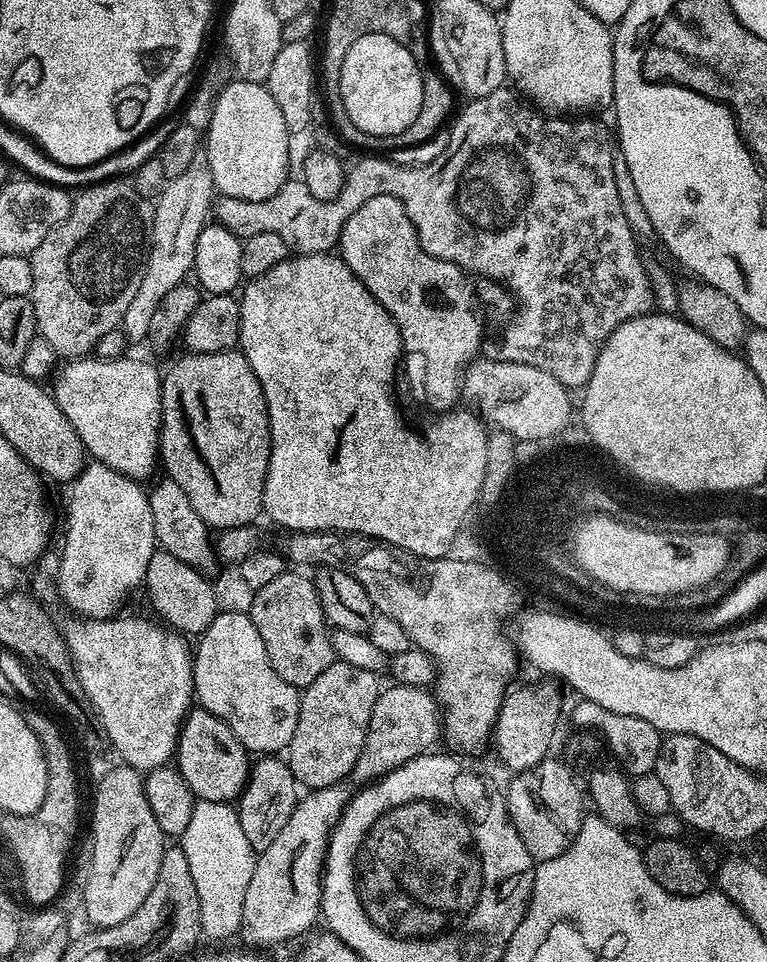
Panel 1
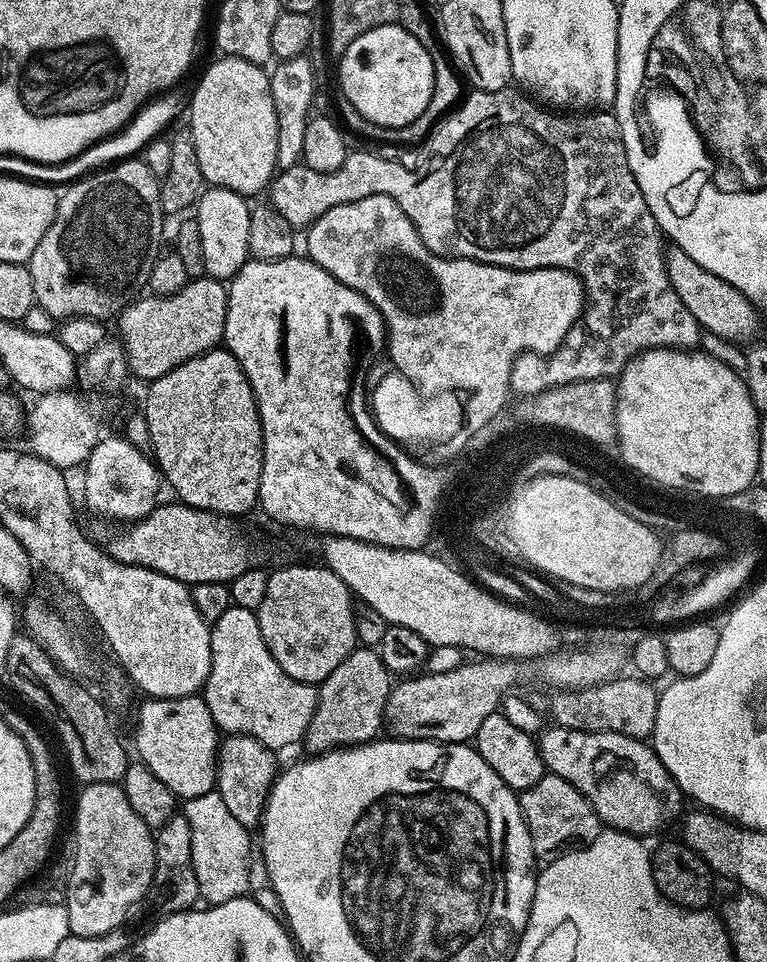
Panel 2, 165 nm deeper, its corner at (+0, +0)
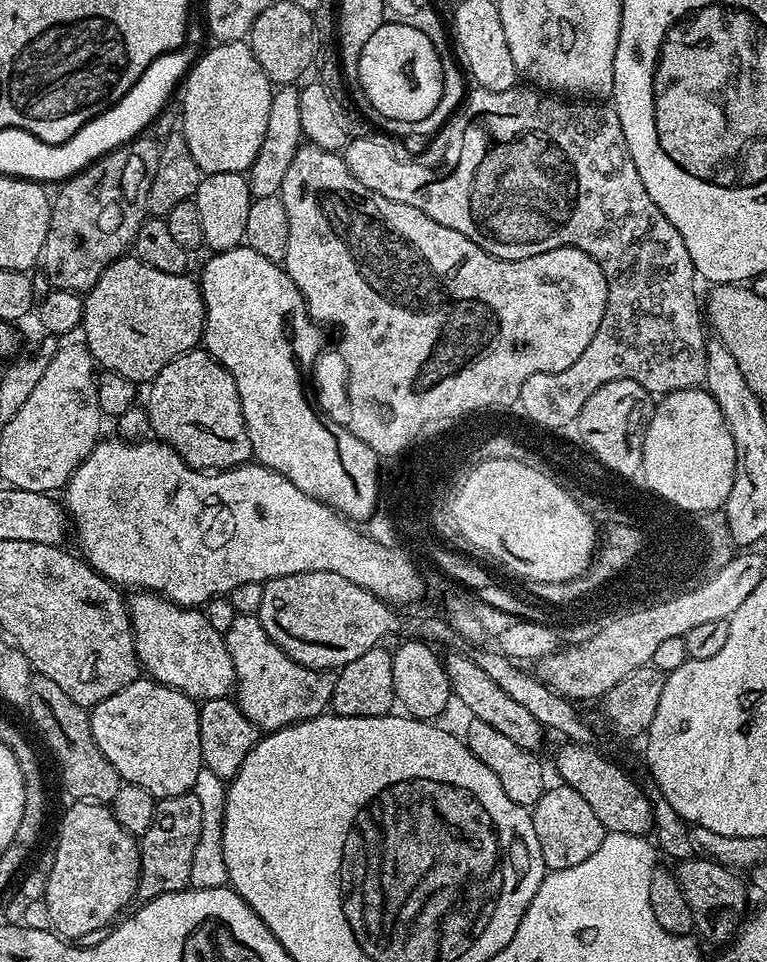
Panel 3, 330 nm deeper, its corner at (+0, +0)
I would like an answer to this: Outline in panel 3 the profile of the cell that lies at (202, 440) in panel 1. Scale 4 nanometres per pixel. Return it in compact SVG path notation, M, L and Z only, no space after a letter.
M193 350L186 354L182 354L178 358L174 358L169 364L164 364L160 373L147 385L146 391L148 391L146 409L148 411L151 435L155 437L155 439L169 444L170 447L172 447L173 450L175 450L175 452L192 468L201 470L223 470L225 468L236 468L240 464L247 464L253 459L252 447L250 446L250 434L246 430L246 422L242 414L242 402L238 398L238 386L234 386L234 378L208 351Z

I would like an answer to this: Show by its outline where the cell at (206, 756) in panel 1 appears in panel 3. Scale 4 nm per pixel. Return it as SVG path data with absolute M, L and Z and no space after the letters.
M141 678L118 690L118 694L110 694L110 698L95 704L90 715L94 742L98 742L98 750L106 754L106 762L110 762L114 770L118 770L123 783L141 787L155 798L177 796L192 791L204 762L202 742L198 734L200 710L197 701L176 688L157 684L151 678Z

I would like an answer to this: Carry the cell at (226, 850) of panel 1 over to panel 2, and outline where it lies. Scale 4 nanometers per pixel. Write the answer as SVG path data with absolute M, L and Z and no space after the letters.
M213 790L201 796L189 796L183 801L182 814L190 822L190 850L192 851L192 861L194 862L194 874L198 878L198 890L200 900L205 905L221 904L230 902L230 898L238 898L249 891L248 883L252 876L248 873L248 863L254 856L254 840L250 837L249 829L242 826L242 822L237 822L230 814L226 802L222 802L219 792Z

